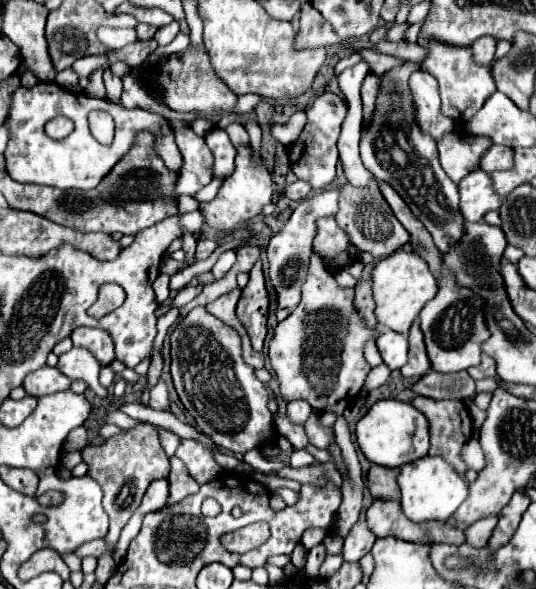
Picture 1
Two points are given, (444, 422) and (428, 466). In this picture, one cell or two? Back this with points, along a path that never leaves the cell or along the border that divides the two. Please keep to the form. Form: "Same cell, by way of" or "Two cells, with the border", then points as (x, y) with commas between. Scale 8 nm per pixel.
Two cells, with the border (428, 454), (432, 456), (443, 457), (443, 459), (446, 459), (453, 467), (455, 467), (455, 469), (460, 474), (464, 474)

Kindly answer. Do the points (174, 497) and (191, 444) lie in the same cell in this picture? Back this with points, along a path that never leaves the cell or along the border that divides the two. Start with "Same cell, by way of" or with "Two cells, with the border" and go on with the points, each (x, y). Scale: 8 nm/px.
Two cells, with the border (175, 456), (183, 461), (191, 477), (200, 485)

